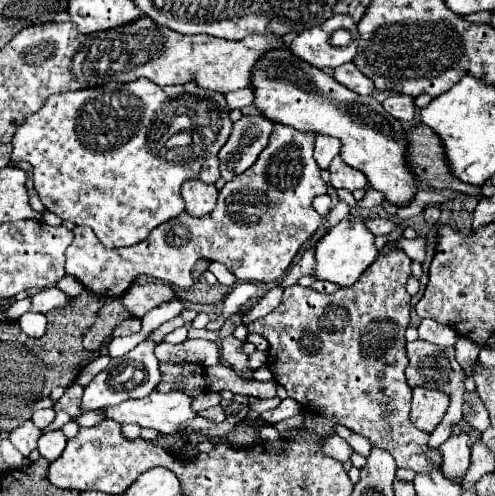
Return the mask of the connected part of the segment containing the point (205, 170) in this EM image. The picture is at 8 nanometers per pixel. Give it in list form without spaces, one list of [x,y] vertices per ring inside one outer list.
[[[208,157],[206,163],[202,165],[198,177],[206,183],[216,183],[218,177],[220,177],[220,171],[218,171],[218,157]]]

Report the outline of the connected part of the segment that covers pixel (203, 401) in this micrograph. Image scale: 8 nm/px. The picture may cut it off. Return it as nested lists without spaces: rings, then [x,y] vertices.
[[[206,391],[194,398],[192,408],[196,412],[208,409],[209,407],[219,405],[222,397],[219,392]]]

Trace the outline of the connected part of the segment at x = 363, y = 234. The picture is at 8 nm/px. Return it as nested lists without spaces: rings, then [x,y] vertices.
[[[350,215],[348,219],[342,219],[334,229],[330,229],[320,243],[314,249],[316,267],[314,267],[314,279],[330,281],[338,287],[350,287],[358,281],[358,277],[366,271],[366,267],[376,259],[378,251],[374,247],[374,235],[366,229],[362,223],[362,217]]]

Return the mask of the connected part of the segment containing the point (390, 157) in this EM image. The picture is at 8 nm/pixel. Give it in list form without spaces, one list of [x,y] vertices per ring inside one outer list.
[[[288,47],[266,51],[266,55],[258,59],[258,65],[254,65],[250,79],[250,85],[254,87],[252,105],[260,115],[274,123],[294,127],[296,131],[340,139],[342,161],[362,171],[368,183],[382,191],[390,203],[406,205],[416,197],[416,179],[404,159],[406,133],[400,127],[400,121],[390,117],[374,97],[362,97],[346,89],[322,69],[310,67],[306,61],[298,59]]]

